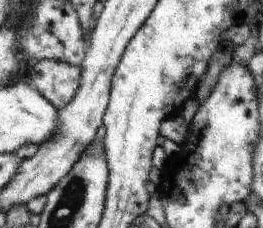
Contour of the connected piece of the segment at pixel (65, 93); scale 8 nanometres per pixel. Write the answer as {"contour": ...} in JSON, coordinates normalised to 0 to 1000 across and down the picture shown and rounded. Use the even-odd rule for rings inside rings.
{"contour":[[[156,263],[110,294],[125,382],[205,469],[247,469],[297,408],[308,294],[209,263]]]}

